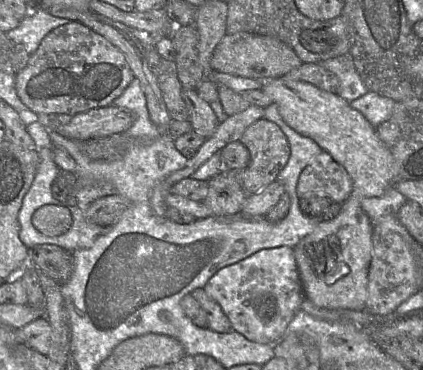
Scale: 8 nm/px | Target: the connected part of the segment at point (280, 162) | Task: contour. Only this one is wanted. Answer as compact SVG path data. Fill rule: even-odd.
M259 119L248 126L239 140L249 151L250 162L243 170L228 170L238 172L238 181L248 195L254 195L277 180L278 174L288 162L290 146L286 135L280 127L267 119Z

